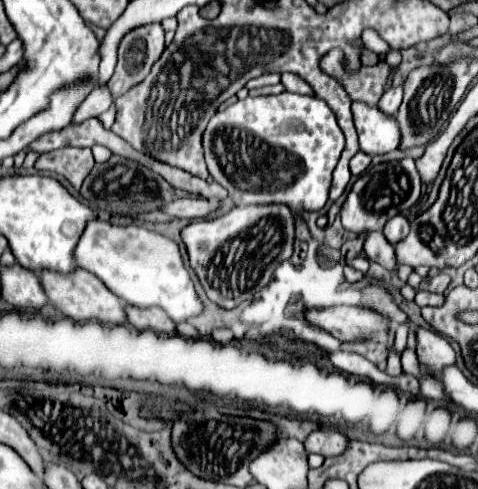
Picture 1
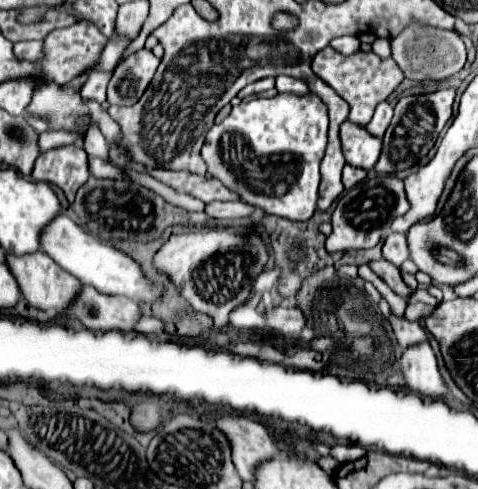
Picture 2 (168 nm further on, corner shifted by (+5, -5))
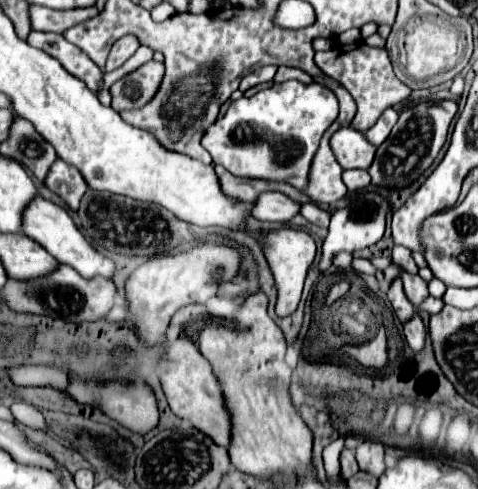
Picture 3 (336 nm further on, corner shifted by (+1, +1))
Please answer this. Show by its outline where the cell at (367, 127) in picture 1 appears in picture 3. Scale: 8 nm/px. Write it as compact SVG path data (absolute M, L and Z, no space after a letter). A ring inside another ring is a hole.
M351 126L339 128L329 142L339 166L343 170L353 170L353 168L369 168L375 156L375 148L367 142L367 138L353 130Z

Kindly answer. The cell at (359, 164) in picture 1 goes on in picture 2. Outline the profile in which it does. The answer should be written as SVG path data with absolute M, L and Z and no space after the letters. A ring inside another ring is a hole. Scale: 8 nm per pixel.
M349 164L343 168L343 184L345 184L347 190L353 188L355 184L359 184L365 176L367 176L367 170L363 170L363 168L355 168L355 166L349 166Z

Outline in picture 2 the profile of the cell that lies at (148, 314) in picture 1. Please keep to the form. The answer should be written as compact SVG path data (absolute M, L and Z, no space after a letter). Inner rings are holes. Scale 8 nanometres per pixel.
M83 286L83 296L77 300L75 314L71 312L71 318L81 320L85 328L103 332L113 328L121 332L135 332L141 316L137 302L123 296L101 294L91 286Z

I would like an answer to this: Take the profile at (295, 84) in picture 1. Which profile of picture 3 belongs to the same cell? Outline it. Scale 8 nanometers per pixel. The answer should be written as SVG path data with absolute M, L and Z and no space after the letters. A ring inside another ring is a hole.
M279 66L277 74L275 74L275 82L287 82L287 80L299 80L299 82L303 82L303 84L313 82L313 78L311 78L307 72L299 70L299 68L291 68L291 66Z

